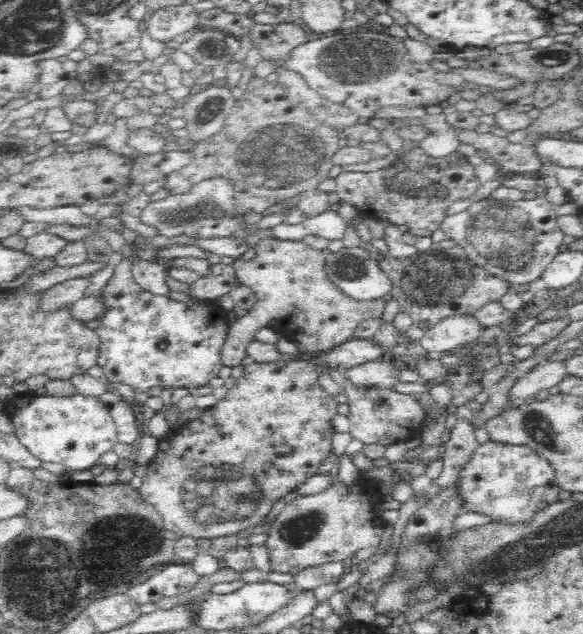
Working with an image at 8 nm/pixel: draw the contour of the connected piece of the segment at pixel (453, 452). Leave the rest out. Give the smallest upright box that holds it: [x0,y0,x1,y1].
[435,416,478,490]

